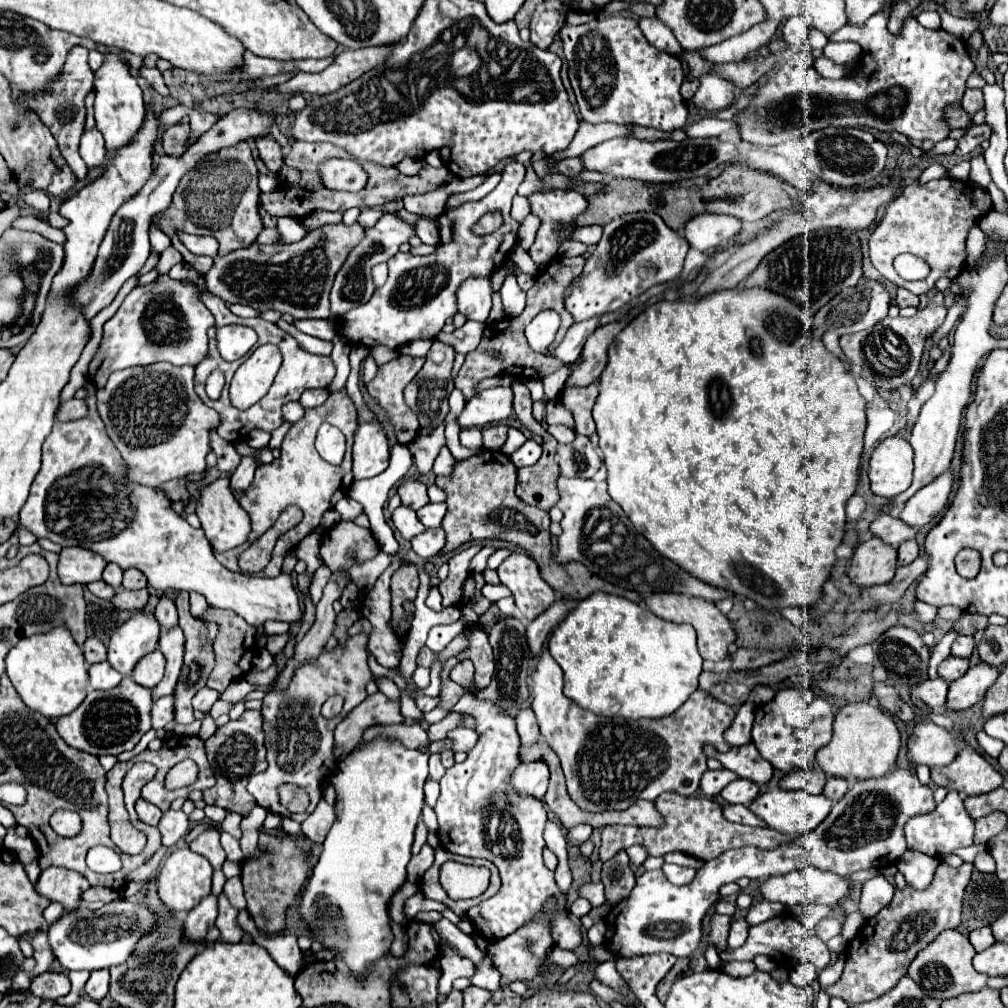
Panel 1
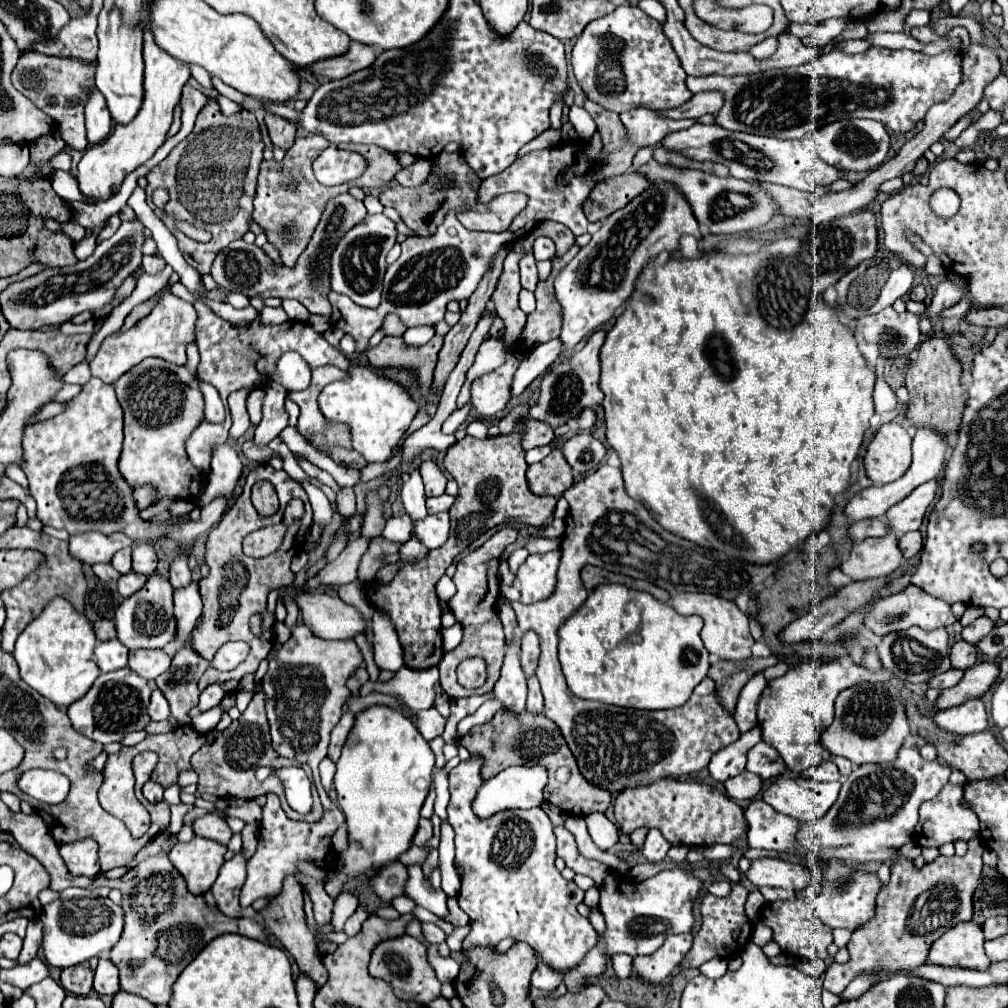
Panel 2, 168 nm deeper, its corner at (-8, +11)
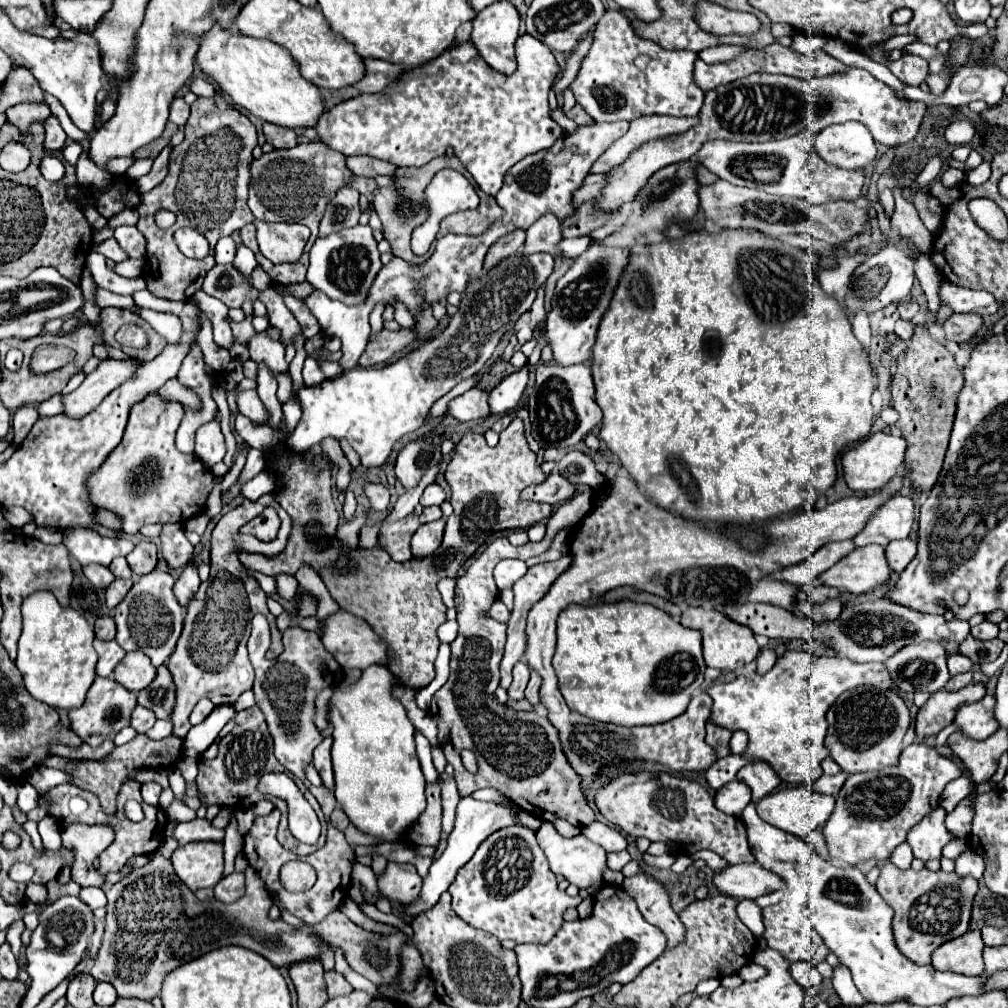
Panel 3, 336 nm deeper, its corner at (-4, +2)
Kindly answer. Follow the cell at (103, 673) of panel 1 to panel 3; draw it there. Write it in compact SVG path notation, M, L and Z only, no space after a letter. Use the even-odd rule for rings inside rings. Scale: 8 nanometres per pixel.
M94 641L94 649L98 653L96 673L100 677L112 677L114 667L120 663L120 659L126 655L126 651L116 641Z

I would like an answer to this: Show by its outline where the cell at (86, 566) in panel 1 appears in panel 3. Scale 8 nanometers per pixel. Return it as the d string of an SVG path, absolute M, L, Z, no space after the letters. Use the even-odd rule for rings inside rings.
M92 529L64 531L62 543L70 551L70 555L74 555L80 561L80 565L98 563L98 565L108 567L112 563L112 559L124 557L134 549L132 541L128 541L128 539L102 537L100 533L96 533Z

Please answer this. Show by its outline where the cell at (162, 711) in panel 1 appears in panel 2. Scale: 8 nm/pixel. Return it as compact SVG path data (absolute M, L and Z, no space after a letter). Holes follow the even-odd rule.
M154 690L150 696L150 704L148 704L148 716L152 720L166 720L170 716L168 710L168 702L166 698L160 694L160 690Z

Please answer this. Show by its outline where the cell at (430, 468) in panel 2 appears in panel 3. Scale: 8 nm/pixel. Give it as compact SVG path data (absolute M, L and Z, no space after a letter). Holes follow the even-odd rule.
M430 483L430 485L424 489L422 497L420 497L420 505L422 505L422 507L428 507L428 505L442 505L444 499L446 499L444 489L442 489L438 483Z

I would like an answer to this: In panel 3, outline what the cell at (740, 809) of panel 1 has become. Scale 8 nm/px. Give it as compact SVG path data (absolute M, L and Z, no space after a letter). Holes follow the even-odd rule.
M750 803L740 819L746 825L748 841L756 863L780 875L786 883L787 893L775 905L782 905L786 915L804 915L824 943L834 951L840 963L852 971L854 985L860 995L870 1003L910 1001L916 1005L944 1005L948 999L964 995L982 995L984 977L966 977L952 971L936 971L932 965L914 965L896 947L892 937L892 909L884 903L874 885L856 869L842 869L824 861L804 839L788 835L778 827L762 821Z

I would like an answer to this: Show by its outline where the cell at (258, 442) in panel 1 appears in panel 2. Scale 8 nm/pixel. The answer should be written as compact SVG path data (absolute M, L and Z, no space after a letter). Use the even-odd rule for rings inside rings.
M263 388L255 389L251 392L247 400L247 411L249 414L250 422L254 424L254 426L258 426L260 424L260 420L262 419L262 402L265 396L265 392Z

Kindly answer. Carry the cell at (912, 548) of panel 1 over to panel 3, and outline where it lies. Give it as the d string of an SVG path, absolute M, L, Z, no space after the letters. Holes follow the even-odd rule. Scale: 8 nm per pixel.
M902 539L902 541L892 541L886 547L886 559L892 571L900 573L916 555L916 543L912 539Z

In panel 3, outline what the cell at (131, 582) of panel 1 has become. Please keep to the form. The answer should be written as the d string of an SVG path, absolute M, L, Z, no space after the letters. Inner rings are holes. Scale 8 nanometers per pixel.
M140 541L128 555L126 561L134 577L142 577L156 569L156 545L150 541Z

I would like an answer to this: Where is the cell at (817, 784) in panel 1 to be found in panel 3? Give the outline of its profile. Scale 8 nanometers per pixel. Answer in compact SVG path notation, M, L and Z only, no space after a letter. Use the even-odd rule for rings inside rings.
M842 771L842 773L838 773L838 775L822 775L812 787L818 791L818 793L826 793L826 795L838 795L838 791L840 791L840 787L844 785L844 781L846 781L846 773Z

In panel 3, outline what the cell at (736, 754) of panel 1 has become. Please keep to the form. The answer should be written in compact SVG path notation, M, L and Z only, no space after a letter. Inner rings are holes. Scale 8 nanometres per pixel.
M754 761L744 765L744 769L738 771L736 779L744 781L752 789L752 801L762 799L780 785L780 777L766 761Z

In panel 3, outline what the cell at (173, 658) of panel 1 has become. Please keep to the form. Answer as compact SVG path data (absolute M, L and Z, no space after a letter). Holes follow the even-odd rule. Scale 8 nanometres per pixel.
M192 565L184 567L182 575L178 577L178 581L174 585L174 595L180 603L180 607L184 607L184 609L188 607L188 603L194 599L196 591L198 591L198 585L200 585L200 577L198 577L196 567L192 567Z

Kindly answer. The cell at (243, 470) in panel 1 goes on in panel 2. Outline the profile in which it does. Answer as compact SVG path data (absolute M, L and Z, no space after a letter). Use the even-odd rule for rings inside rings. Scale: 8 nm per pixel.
M268 382L264 384L264 416L262 422L256 426L254 440L258 446L266 446L270 440L280 436L280 432L288 426L288 412L284 408L286 390L280 384Z

